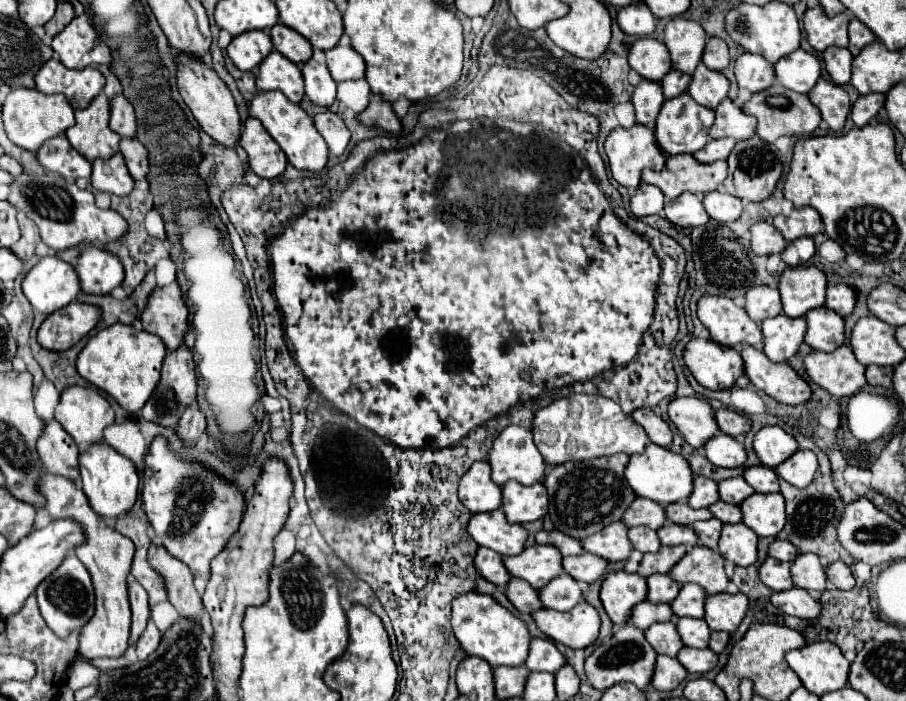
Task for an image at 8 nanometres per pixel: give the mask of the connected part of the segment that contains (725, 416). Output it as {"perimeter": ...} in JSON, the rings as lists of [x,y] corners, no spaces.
{"perimeter":[[[718,409],[716,411],[716,423],[718,423],[722,433],[732,435],[732,437],[736,437],[740,433],[748,433],[752,427],[748,417],[740,415],[736,411],[730,411],[730,409]]]}

